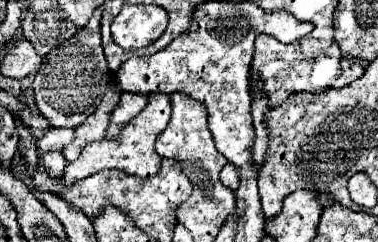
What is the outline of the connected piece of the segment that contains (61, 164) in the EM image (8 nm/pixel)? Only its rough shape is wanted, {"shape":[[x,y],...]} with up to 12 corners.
{"shape":[[46,151],[42,165],[52,177],[62,177],[62,151]]}

